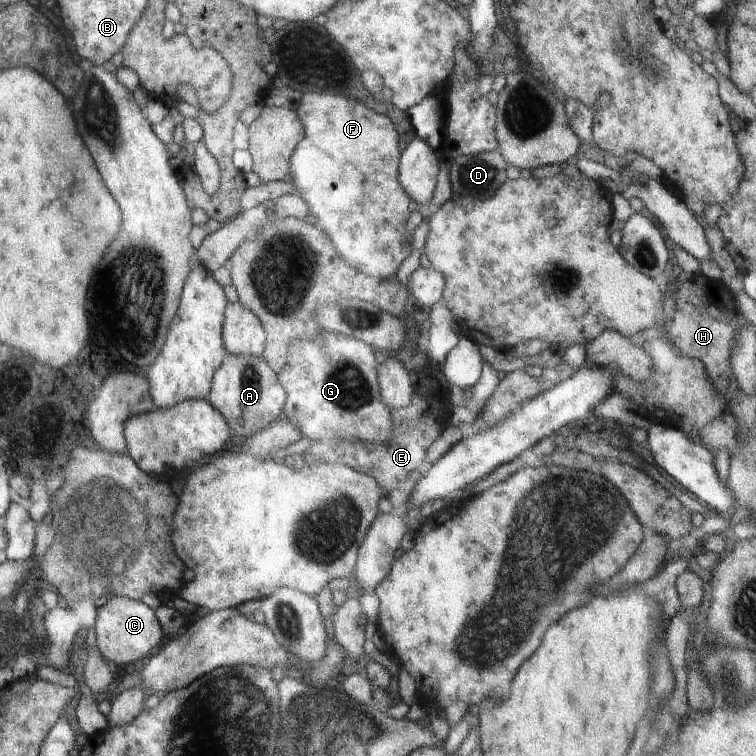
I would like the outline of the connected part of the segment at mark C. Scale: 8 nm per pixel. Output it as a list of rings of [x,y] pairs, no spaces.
[[[119,595],[98,606],[93,628],[100,654],[117,668],[139,666],[161,644],[164,636],[152,607]]]

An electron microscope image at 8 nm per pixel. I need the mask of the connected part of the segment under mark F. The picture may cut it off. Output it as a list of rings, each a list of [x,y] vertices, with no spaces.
[[[307,92],[295,104],[296,112],[306,130],[304,140],[292,154],[292,180],[298,196],[308,204],[310,214],[316,218],[316,228],[328,234],[336,244],[340,258],[362,274],[374,278],[392,278],[412,251],[412,236],[408,234],[410,196],[398,182],[398,158],[401,158],[400,140],[388,116],[372,112],[348,96],[334,96]]]

